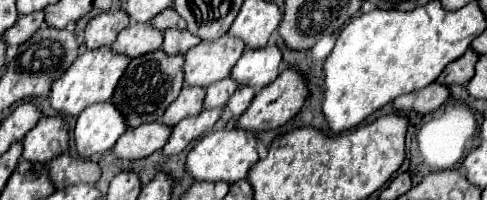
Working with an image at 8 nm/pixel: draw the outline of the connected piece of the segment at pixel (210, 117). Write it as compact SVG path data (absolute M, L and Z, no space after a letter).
M216 108L216 110L202 110L198 116L192 116L192 118L186 118L182 122L178 122L172 128L170 140L162 148L162 154L164 156L180 154L192 140L196 140L196 138L204 136L206 132L210 132L212 126L218 122L218 118L220 118L220 108Z

